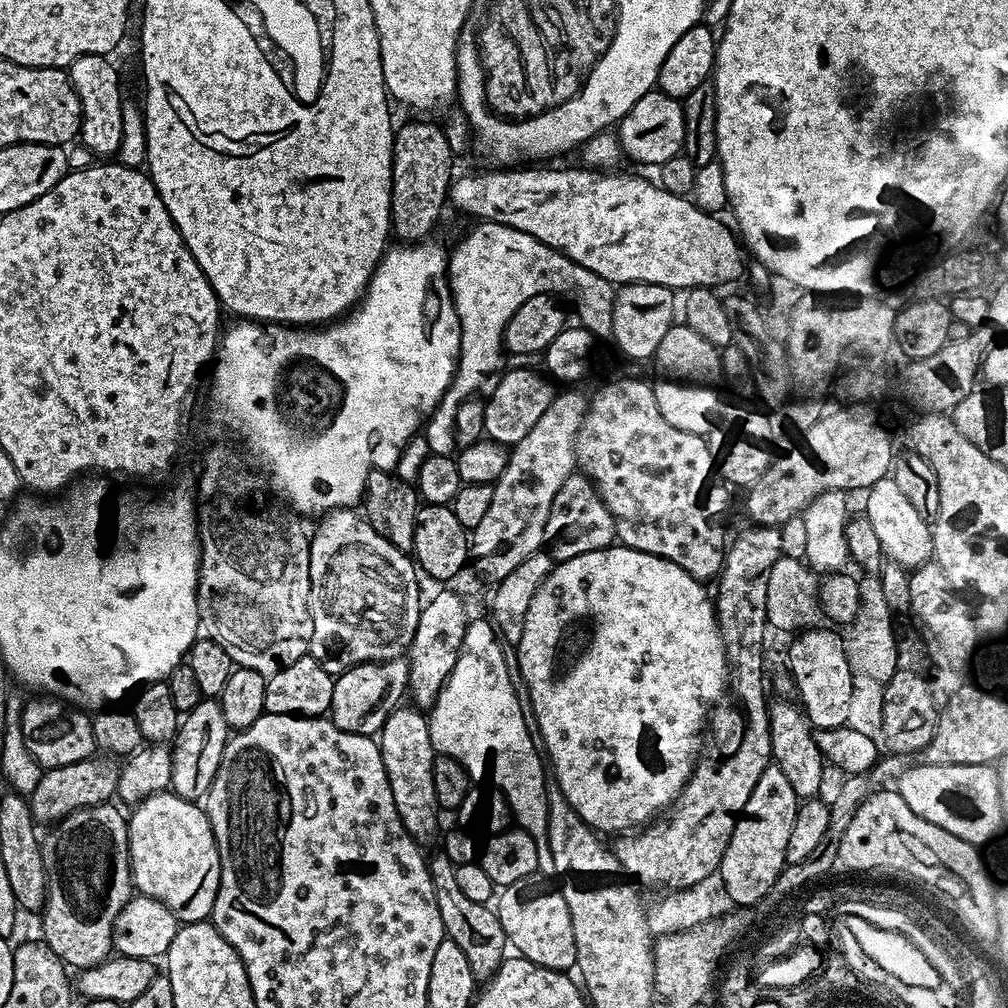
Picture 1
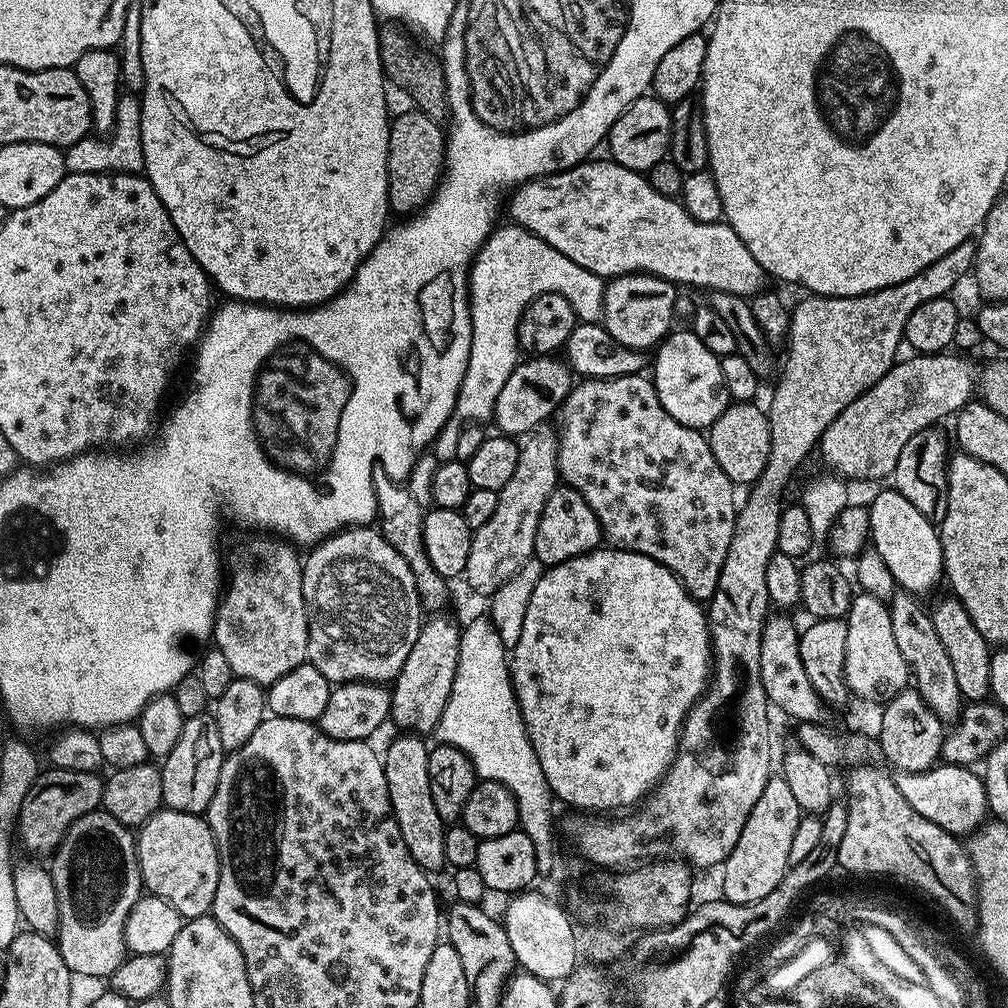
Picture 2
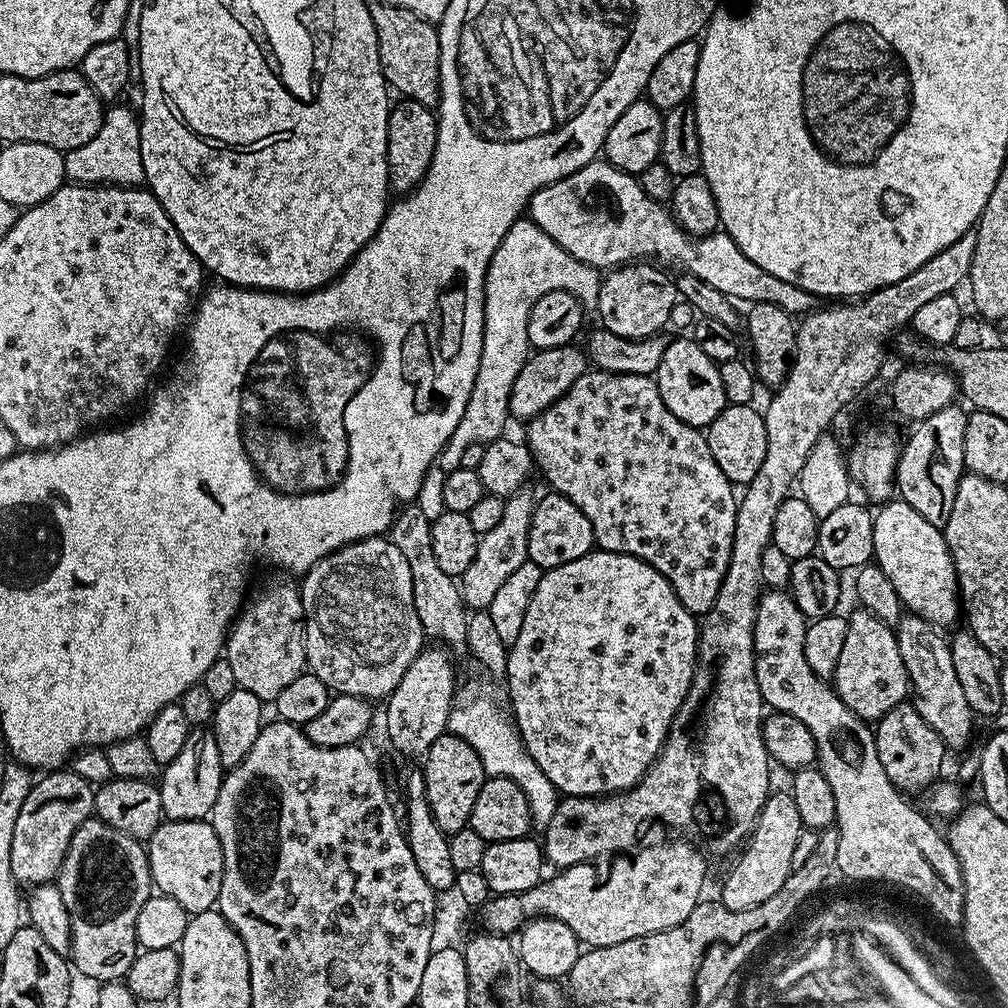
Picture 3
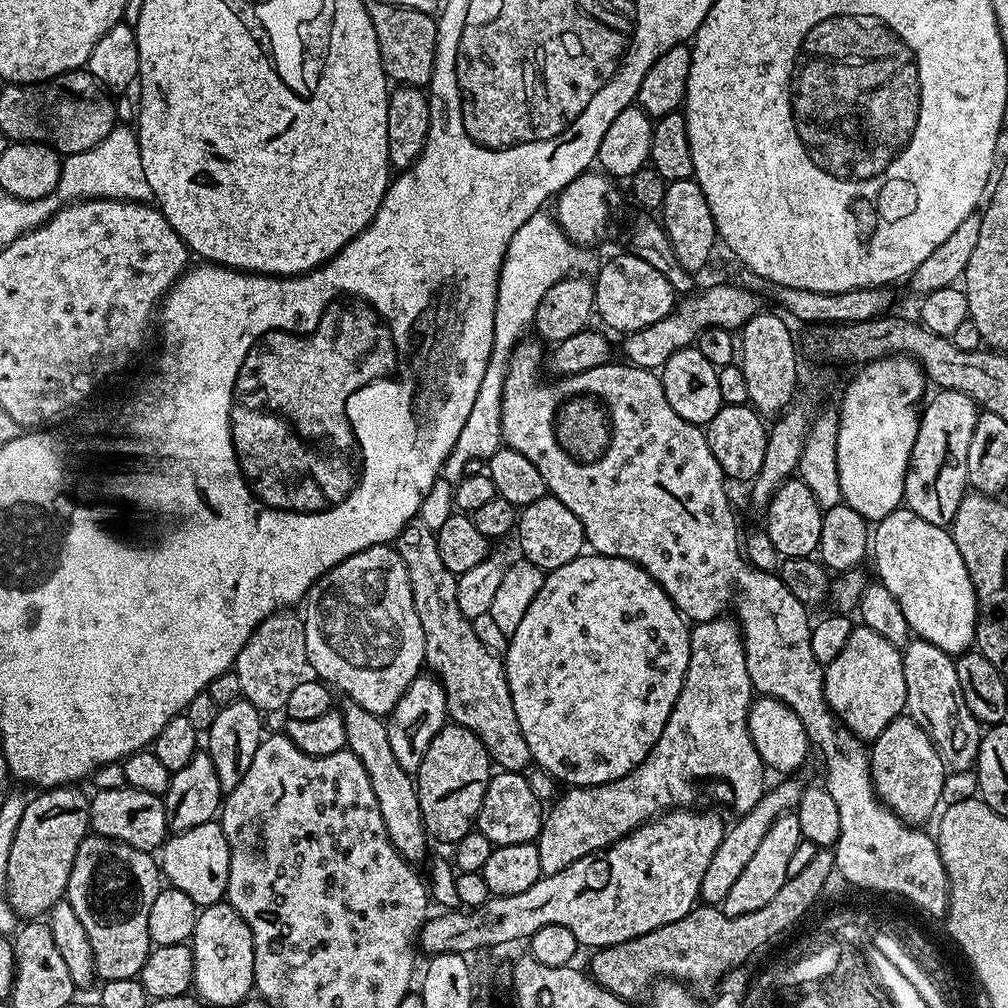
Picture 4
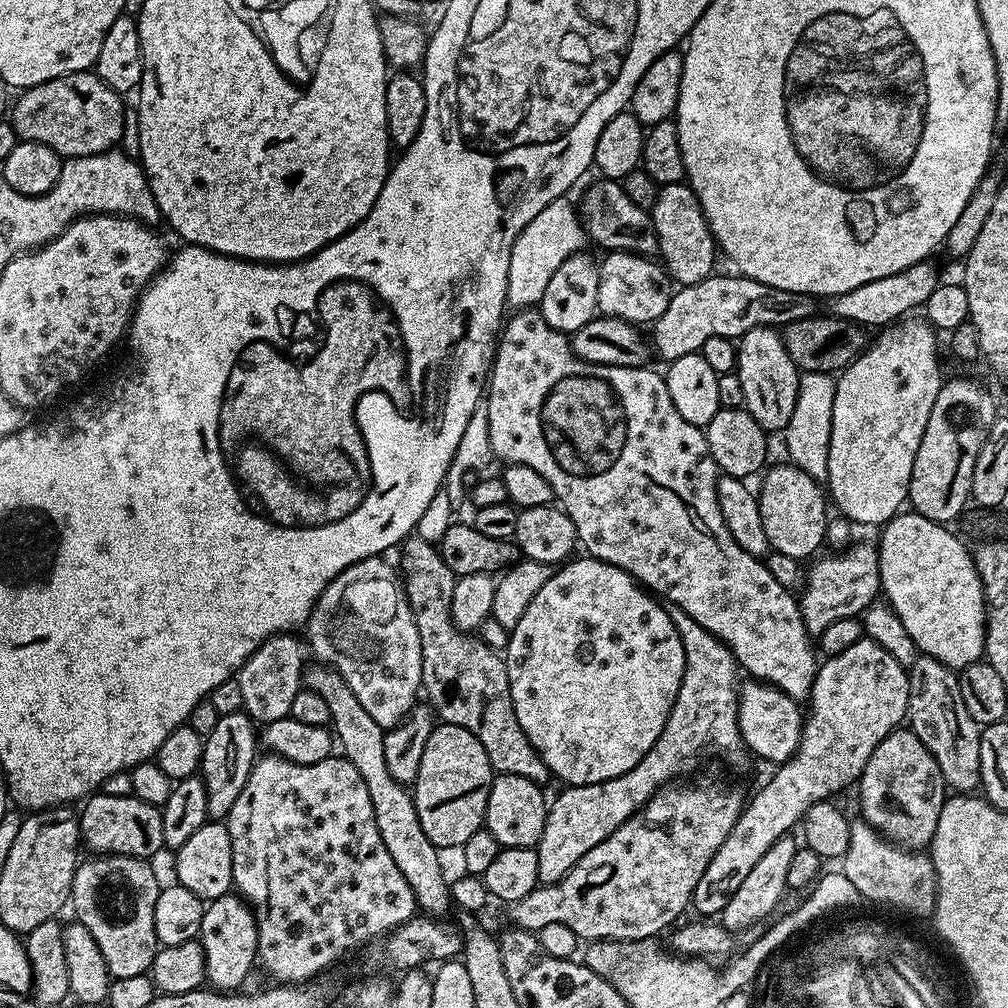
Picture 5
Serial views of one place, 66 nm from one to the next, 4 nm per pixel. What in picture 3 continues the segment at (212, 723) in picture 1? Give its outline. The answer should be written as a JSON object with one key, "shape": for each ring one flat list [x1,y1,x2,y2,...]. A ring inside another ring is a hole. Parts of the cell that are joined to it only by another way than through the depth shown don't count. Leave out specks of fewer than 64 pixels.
{"shape":[[206,728,191,729,181,753,161,771,158,780,163,808,161,815,170,821,207,819,218,800,223,777,224,769,212,732]]}

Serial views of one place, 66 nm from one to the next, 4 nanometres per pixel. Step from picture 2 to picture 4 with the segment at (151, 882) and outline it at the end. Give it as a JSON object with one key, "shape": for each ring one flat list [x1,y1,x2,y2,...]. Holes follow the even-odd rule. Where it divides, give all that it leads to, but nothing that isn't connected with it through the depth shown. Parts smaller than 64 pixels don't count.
{"shape":[[215,819,194,829,169,835,159,849,158,863,163,879,171,887,182,890,182,894,186,894,197,906,218,904,225,899,230,878,230,846,226,842,222,826]]}

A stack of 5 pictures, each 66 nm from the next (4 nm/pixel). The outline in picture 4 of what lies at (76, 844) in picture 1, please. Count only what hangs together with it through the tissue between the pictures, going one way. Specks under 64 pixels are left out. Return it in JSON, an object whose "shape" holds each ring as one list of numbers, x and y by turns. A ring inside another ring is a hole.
{"shape":[[95,834,85,836,78,846,66,899,86,930,90,950,94,952,96,974,101,981,139,977,154,947,150,938,150,906,154,906,161,887,162,873,153,853,134,850,134,846,121,840]]}

